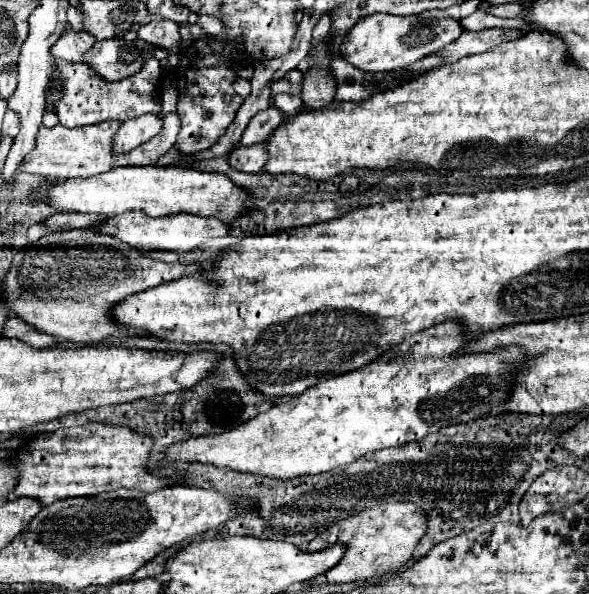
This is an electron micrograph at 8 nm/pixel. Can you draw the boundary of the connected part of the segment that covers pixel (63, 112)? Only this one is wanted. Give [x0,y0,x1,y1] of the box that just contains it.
[53,59,163,127]

